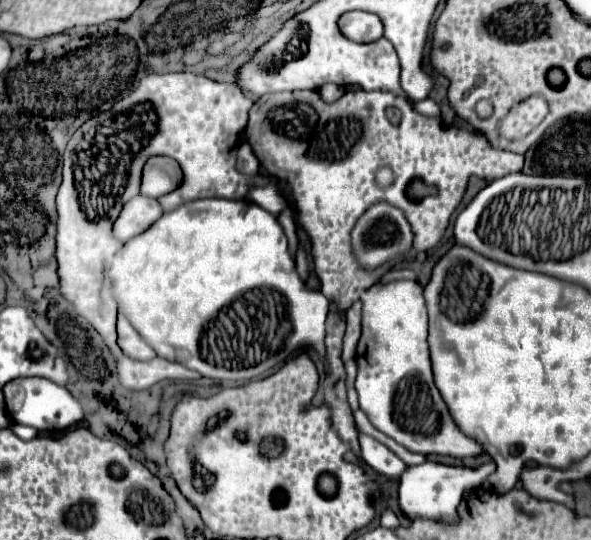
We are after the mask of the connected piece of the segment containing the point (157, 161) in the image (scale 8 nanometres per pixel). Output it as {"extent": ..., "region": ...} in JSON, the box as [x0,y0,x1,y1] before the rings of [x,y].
{"extent":[142,157,182,197],"region":[[[152,157],[142,175],[142,195],[162,197],[182,185],[182,169],[170,157]]]}

